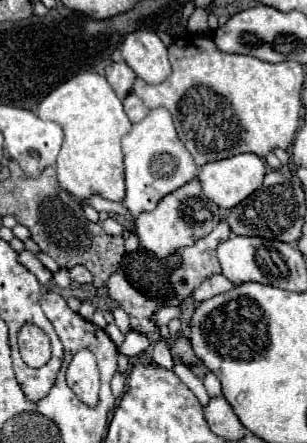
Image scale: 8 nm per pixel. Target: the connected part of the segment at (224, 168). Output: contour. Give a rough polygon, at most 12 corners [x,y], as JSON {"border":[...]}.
{"border":[[256,154],[200,168],[202,192],[234,208],[262,186]]}

